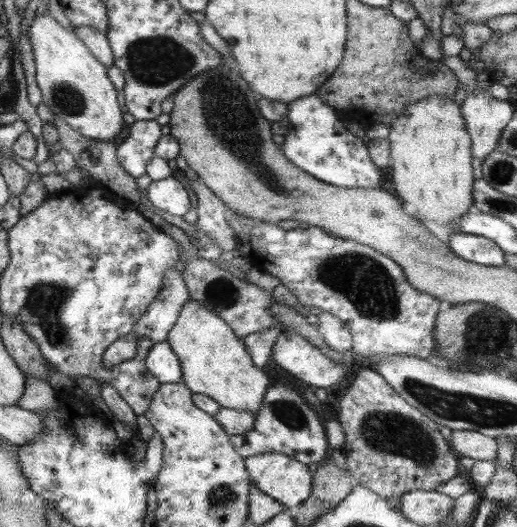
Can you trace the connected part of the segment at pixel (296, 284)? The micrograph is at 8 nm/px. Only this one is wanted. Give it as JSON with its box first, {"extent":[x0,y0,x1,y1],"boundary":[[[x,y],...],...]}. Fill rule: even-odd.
{"extent":[225,208,441,363],"boundary":[[[226,208],[225,221],[232,228],[236,248],[252,267],[271,273],[306,308],[315,306],[334,315],[344,323],[351,335],[350,350],[361,359],[380,358],[384,355],[400,353],[437,363],[434,352],[434,323],[436,313],[441,309],[438,299],[421,293],[408,284],[401,266],[394,260],[376,252],[370,246],[344,240],[324,232],[318,226],[301,225],[292,230],[284,230],[275,223],[262,222],[238,215]]]}

